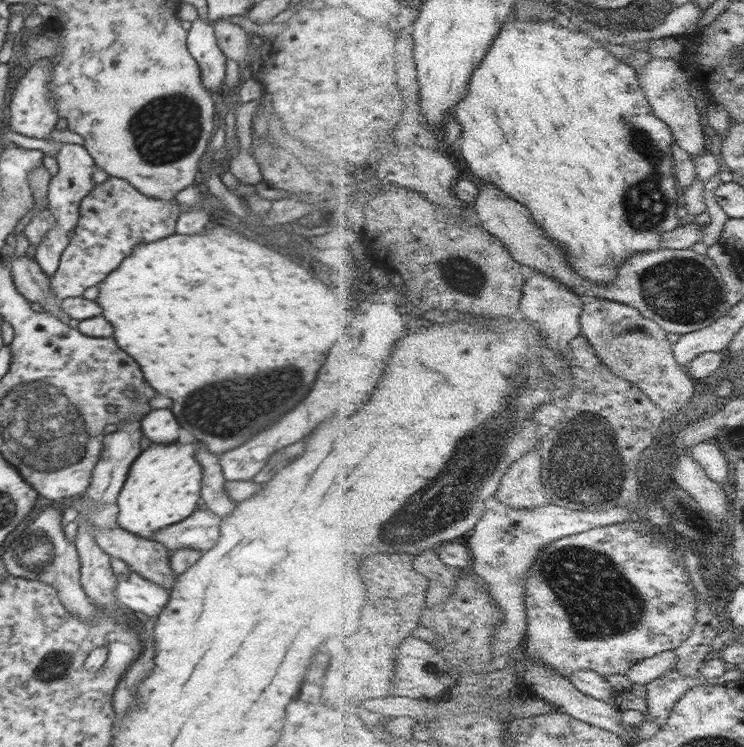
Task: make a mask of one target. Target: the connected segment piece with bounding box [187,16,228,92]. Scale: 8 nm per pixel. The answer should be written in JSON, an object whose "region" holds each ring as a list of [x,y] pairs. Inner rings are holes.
{"region":[[[195,19],[187,34],[187,49],[199,64],[202,84],[210,92],[216,91],[226,79],[227,56],[220,50],[213,23]]]}

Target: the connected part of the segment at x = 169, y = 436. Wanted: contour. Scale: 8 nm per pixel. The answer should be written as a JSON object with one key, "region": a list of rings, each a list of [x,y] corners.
{"region":[[[152,409],[141,420],[141,431],[153,443],[173,443],[178,438],[180,425],[168,409]]]}

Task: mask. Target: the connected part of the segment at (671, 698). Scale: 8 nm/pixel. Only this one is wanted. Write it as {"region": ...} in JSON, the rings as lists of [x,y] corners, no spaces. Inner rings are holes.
{"region":[[[677,668],[666,673],[661,679],[651,682],[647,685],[647,698],[652,722],[659,724],[660,729],[664,728],[679,700],[688,694],[692,687],[708,682],[708,678],[703,675],[698,678],[689,677]]]}

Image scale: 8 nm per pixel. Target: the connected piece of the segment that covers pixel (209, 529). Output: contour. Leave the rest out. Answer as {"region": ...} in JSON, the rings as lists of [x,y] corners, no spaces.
{"region":[[[211,510],[194,511],[176,524],[162,527],[154,534],[154,541],[165,544],[171,551],[180,548],[208,551],[219,540],[222,518]]]}

